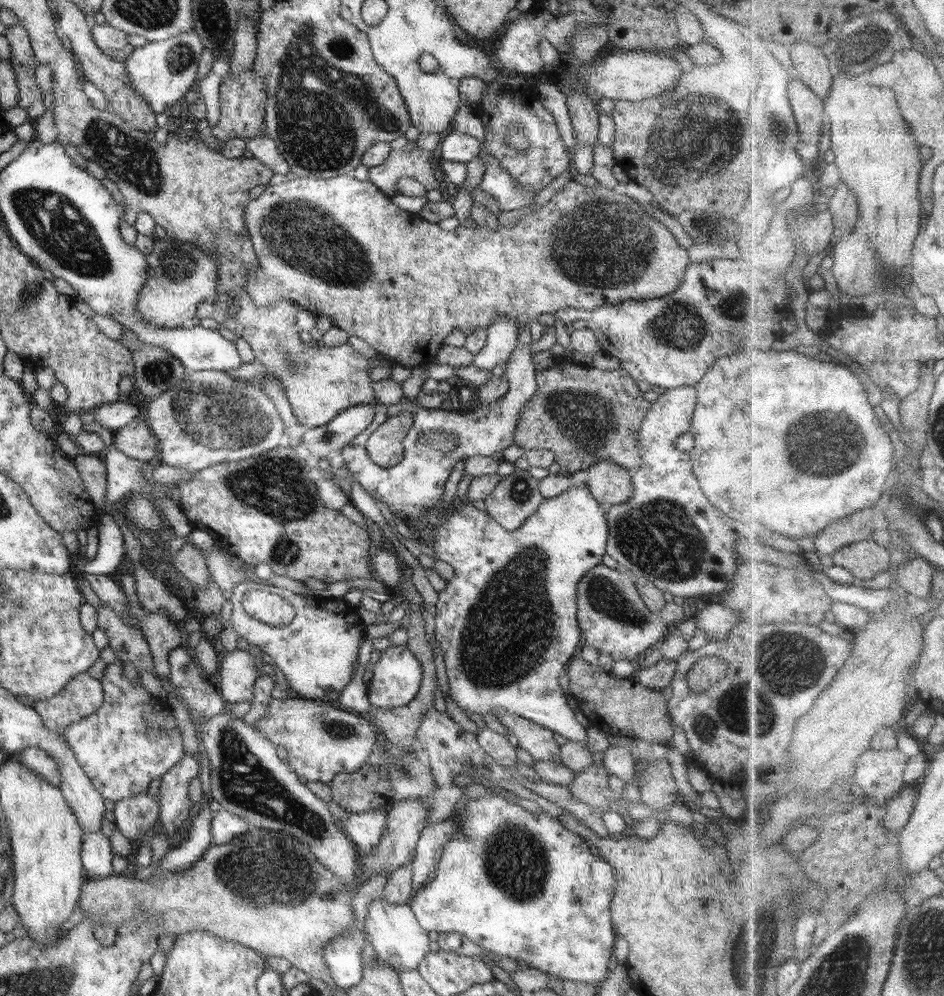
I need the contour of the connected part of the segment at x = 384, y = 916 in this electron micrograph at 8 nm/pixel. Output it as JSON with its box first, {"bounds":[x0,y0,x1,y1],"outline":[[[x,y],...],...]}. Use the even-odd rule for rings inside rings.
{"bounds":[364,897,430,973],"outline":[[[383,897],[372,900],[364,920],[367,942],[372,944],[379,962],[391,966],[398,973],[417,970],[422,959],[430,952],[430,938],[409,904],[390,904]]]}

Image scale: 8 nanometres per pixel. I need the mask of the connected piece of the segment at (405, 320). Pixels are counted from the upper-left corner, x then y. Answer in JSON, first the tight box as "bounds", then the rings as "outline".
{"bounds":[244,175,690,368],"outline":[[[352,175],[334,176],[332,178],[297,177],[279,185],[268,184],[258,198],[250,200],[244,211],[244,222],[252,241],[253,249],[258,257],[260,268],[248,274],[248,282],[244,286],[247,294],[258,307],[277,304],[280,300],[290,300],[299,307],[309,310],[316,318],[328,316],[331,324],[342,327],[348,336],[358,336],[368,342],[374,350],[382,353],[394,365],[414,368],[418,365],[432,364],[436,354],[444,345],[444,339],[452,330],[461,330],[466,335],[480,328],[487,328],[498,316],[508,316],[520,327],[536,322],[542,314],[556,315],[558,310],[576,308],[590,310],[618,305],[626,300],[650,300],[662,298],[674,292],[682,282],[687,266],[690,264],[688,249],[685,249],[674,238],[668,227],[655,219],[644,209],[644,205],[627,196],[623,189],[611,189],[606,185],[586,187],[572,179],[550,201],[522,217],[512,226],[499,225],[500,229],[480,227],[468,228],[458,226],[452,231],[440,228],[438,223],[424,220],[417,213],[398,208],[391,197],[376,188],[370,181],[361,181]]]}

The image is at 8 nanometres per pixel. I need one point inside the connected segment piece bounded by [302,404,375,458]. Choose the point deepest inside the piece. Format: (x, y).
(340, 431)

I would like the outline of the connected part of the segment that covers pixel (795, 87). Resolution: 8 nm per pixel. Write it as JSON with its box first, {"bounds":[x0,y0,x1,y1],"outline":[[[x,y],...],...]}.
{"bounds":[790,80,824,142],"outline":[[[802,80],[790,82],[792,105],[796,114],[800,114],[800,122],[804,122],[804,140],[816,142],[824,134],[824,100]]]}

